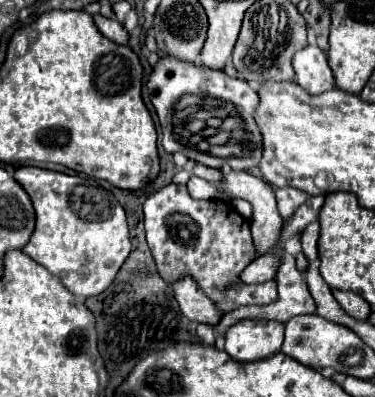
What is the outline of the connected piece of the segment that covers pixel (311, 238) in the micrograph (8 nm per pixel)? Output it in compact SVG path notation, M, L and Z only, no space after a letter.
M313 221L301 235L301 245L303 245L303 253L309 259L309 263L317 263L319 261L319 251L317 251L317 241L319 241L319 221Z

